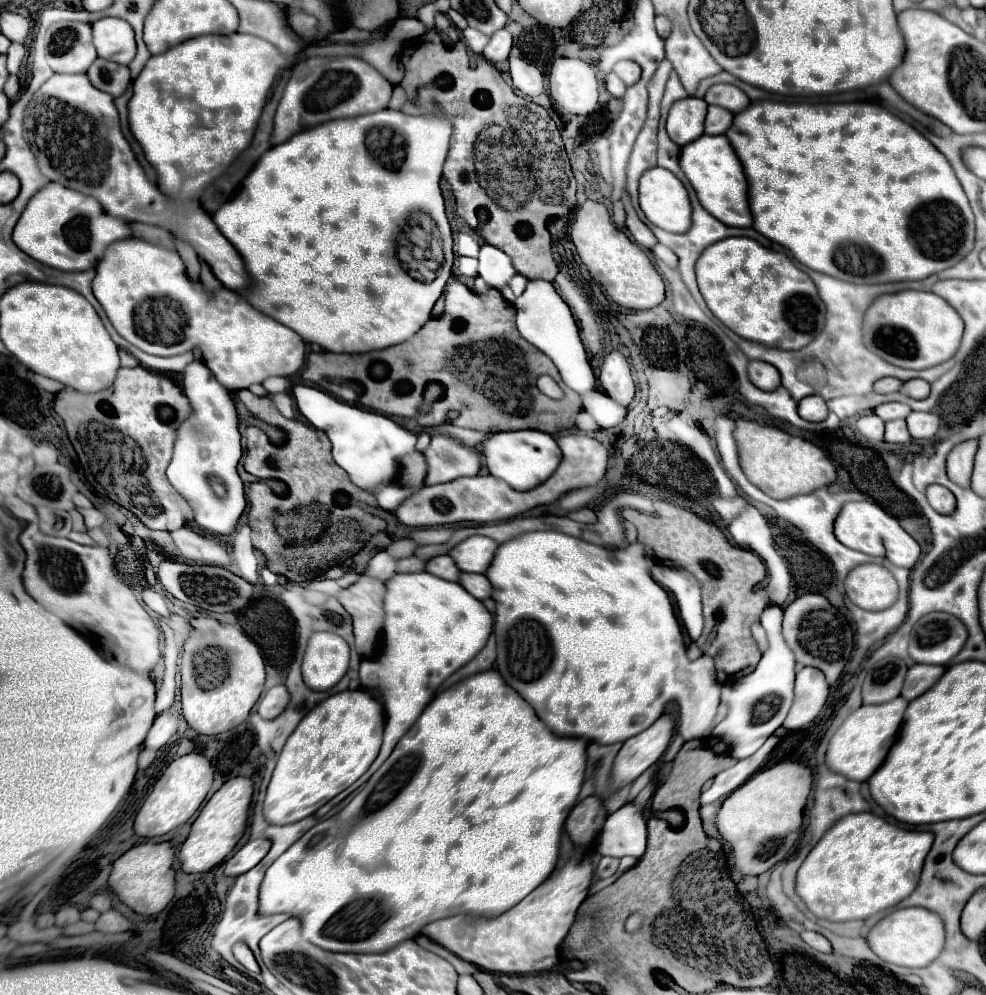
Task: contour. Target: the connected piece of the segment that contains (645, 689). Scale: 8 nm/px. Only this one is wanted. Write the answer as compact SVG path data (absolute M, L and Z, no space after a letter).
M545 530L545 532L525 532L509 542L503 542L499 550L495 552L495 558L487 570L487 578L493 586L491 598L497 602L497 612L495 612L495 636L497 636L497 670L501 672L503 680L525 698L537 716L555 732L557 736L575 736L575 738L587 738L591 742L599 744L615 744L615 742L625 742L631 736L637 736L639 732L647 730L665 710L665 704L669 700L679 702L679 736L685 740L695 740L703 738L713 732L713 720L721 702L721 686L717 682L715 666L711 658L701 656L699 660L689 660L684 640L681 624L677 618L673 604L669 600L669 594L653 582L649 576L649 568L643 562L645 556L637 556L627 548L621 550L607 550L603 546L595 546L589 542L583 542L579 538L567 536L563 532L555 530Z

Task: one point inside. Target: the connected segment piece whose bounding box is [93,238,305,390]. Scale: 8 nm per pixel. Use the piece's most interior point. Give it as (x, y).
(143, 287)

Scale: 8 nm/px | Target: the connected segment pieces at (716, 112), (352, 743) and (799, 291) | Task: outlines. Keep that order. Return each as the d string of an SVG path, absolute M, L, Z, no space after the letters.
M709 106L705 118L705 134L725 134L733 122L733 114L719 106Z
M345 690L319 702L289 736L273 772L271 784L267 788L263 814L269 824L291 824L315 814L323 804L335 798L339 792L349 788L357 778L361 778L379 754L385 728L383 706L365 690Z
M725 238L707 246L697 262L697 282L709 310L745 340L779 350L801 350L825 328L825 304L819 298L813 280L801 272L789 256L767 250L751 238Z

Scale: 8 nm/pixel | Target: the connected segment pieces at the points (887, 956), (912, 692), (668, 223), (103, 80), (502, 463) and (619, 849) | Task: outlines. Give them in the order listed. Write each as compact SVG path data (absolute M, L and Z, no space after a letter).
M901 908L879 920L869 932L867 942L879 958L891 964L899 964L907 968L925 968L943 952L945 926L941 916L927 908Z
M915 664L909 668L905 686L903 686L903 698L915 700L921 694L925 694L945 672L945 666L927 666L927 664Z
M657 166L641 176L639 204L647 220L667 232L687 232L691 228L687 190L669 170Z
M97 58L91 64L91 68L87 70L87 76L95 88L99 88L115 98L121 96L131 82L131 74L129 74L127 66L121 66L121 64L103 60L103 58Z
M517 430L517 432L497 432L483 442L483 454L487 468L493 476L505 480L515 490L531 490L543 484L559 466L561 450L557 442L539 430Z
M629 802L617 812L609 814L599 842L603 856L643 856L647 844L647 820L643 812L645 810L641 806Z

